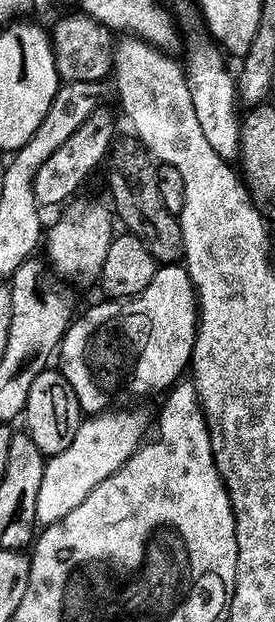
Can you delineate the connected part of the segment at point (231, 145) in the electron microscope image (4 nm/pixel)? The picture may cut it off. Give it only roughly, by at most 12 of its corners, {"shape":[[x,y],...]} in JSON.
{"shape":[[206,31],[186,40],[185,71],[205,142],[238,161],[236,77]]}

